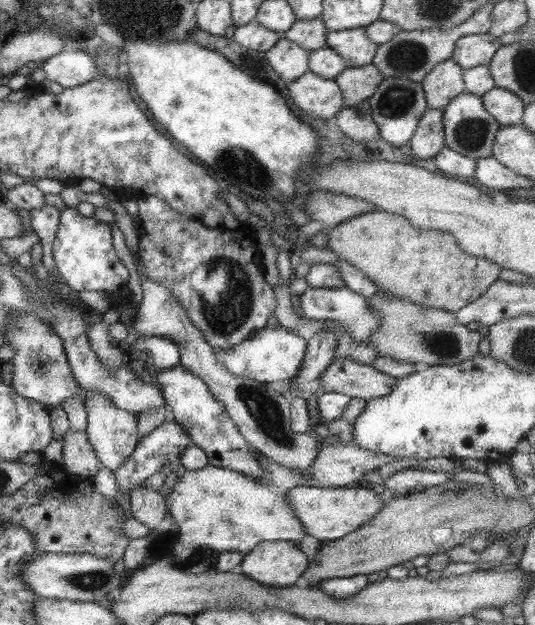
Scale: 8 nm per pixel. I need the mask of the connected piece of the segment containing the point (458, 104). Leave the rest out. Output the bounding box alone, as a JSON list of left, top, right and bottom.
[443,93,500,159]

